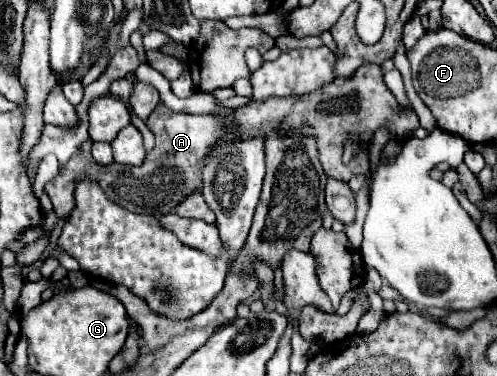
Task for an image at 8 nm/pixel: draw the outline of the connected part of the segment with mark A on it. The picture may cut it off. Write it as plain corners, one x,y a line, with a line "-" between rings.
158,104
146,124
156,136
156,146
140,166
116,168
116,162
102,166
92,160
92,154
82,152
60,168
60,174
44,188
54,204
54,214
58,218
66,218
74,210
74,188
78,186
80,180
98,182
100,188
106,192
106,196
110,196
116,204
122,204
122,208
130,212
150,214
156,218
162,214
174,212
178,200
202,188
200,162
210,152
210,148
224,138
222,122
214,116
176,114
168,110
164,104

